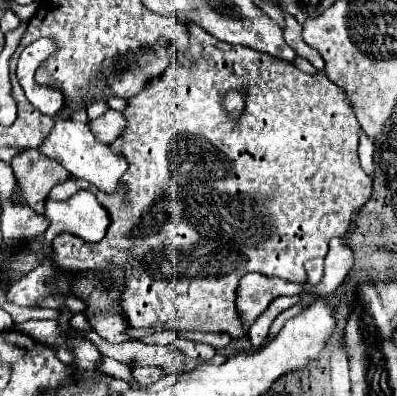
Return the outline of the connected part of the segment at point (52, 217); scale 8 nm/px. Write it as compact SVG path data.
M87 189L77 191L65 201L47 201L45 215L51 221L45 241L53 241L59 233L71 233L93 243L101 241L109 227L109 213Z

